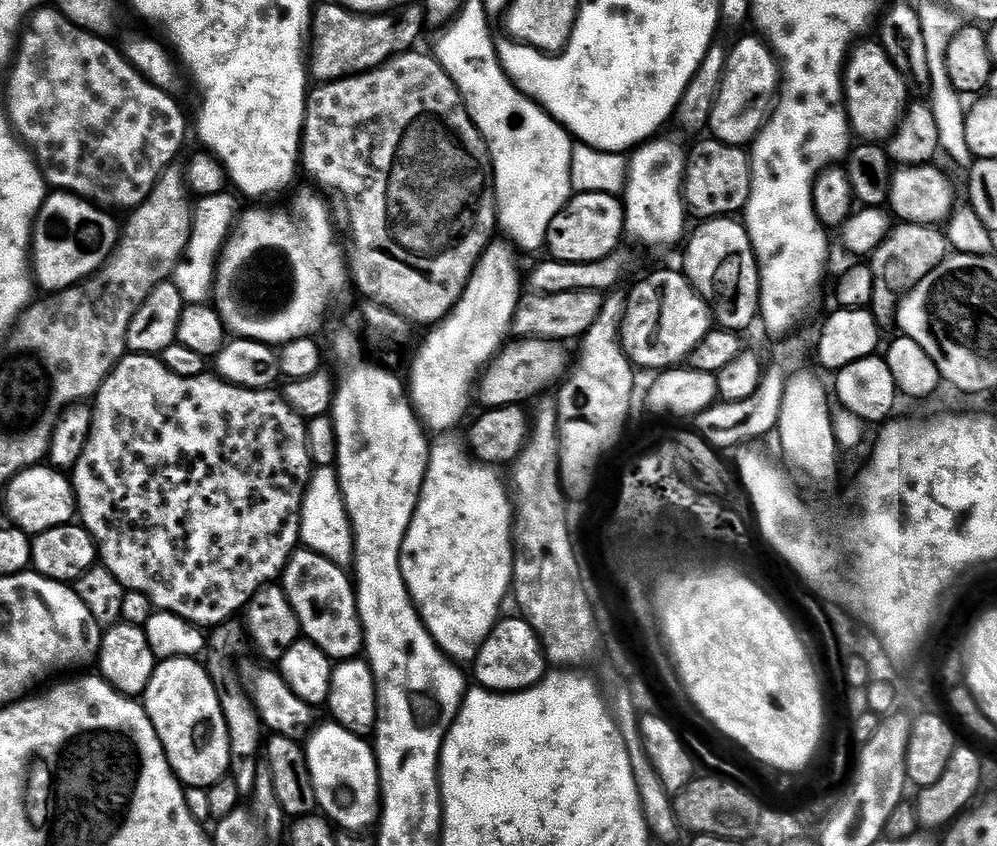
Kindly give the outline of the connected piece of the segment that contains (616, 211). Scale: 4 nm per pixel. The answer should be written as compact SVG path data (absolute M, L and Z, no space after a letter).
M610 194L573 195L567 206L550 222L546 252L551 259L571 264L589 264L609 259L620 244L620 235L625 235L624 206Z

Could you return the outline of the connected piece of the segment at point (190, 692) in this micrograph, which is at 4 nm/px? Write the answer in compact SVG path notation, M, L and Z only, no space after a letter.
M187 656L159 661L142 703L180 783L189 788L210 789L229 775L232 751L220 693L209 669L200 662Z

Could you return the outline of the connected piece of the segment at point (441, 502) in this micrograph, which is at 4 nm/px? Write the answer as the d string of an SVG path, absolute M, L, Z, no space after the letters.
M440 444L437 448L435 445L431 449L420 500L402 542L400 565L412 603L441 652L456 662L472 662L488 635L496 629L502 616L500 607L510 596L514 563L514 504L506 484L504 489L503 482L491 472L491 467L483 466L461 452L448 444Z

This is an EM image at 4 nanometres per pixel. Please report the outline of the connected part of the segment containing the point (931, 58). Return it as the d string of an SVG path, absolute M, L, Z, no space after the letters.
M945 7L934 8L928 14L921 15L923 22L923 38L926 45L927 66L930 70L930 89L932 88L932 98L930 107L938 123L939 142L941 151L948 154L964 171L969 171L975 163L975 157L969 149L966 142L965 118L966 106L962 104L963 97L957 92L956 88L950 82L949 71L946 70L945 56L946 50L952 41L952 36L962 26L962 20L959 15L952 13Z

